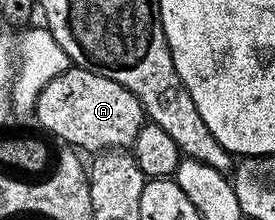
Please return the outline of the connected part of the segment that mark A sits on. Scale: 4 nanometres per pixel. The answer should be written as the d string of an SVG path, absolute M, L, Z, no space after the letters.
M68 67L68 70L57 72L46 83L46 87L38 95L34 106L36 121L48 133L64 140L63 144L75 147L77 150L92 149L91 151L124 151L136 141L136 136L141 127L146 124L144 108L138 98L122 83L114 83L114 79L106 79L89 69Z

